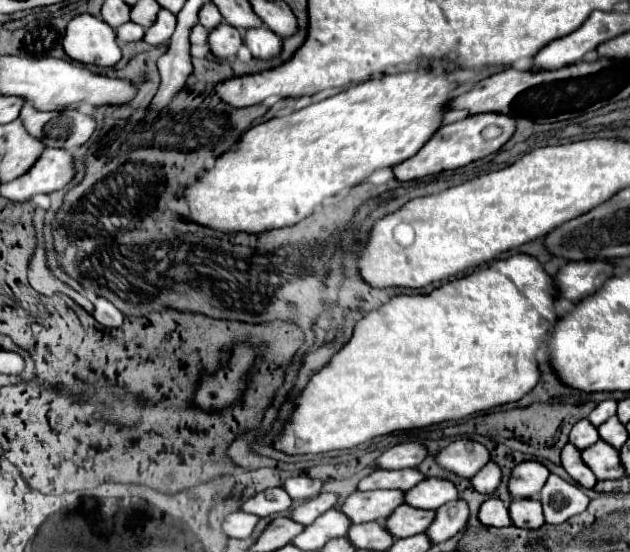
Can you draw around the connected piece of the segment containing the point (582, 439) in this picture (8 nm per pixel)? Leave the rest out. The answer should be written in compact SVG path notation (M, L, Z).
M580 420L578 424L574 424L572 432L570 432L570 444L578 446L578 450L586 450L588 446L596 444L600 438L598 438L598 432L594 426L590 426L588 420Z

